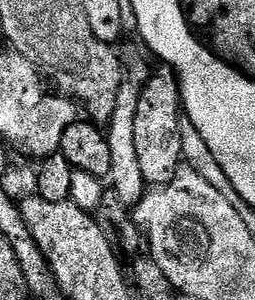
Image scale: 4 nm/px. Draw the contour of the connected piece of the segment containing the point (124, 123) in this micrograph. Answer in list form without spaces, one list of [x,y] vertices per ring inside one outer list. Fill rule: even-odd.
[[[128,45],[123,50],[121,48],[120,56],[123,76],[120,90],[117,91],[116,95],[116,106],[113,107],[113,113],[106,123],[105,132],[108,139],[108,151],[111,152],[111,170],[109,171],[108,183],[112,192],[129,209],[133,209],[138,205],[148,189],[137,159],[136,139],[133,138],[133,124],[136,121],[137,104],[140,101],[140,95],[146,86],[147,79],[150,78],[152,67],[148,65],[145,50],[141,46],[135,45]]]

